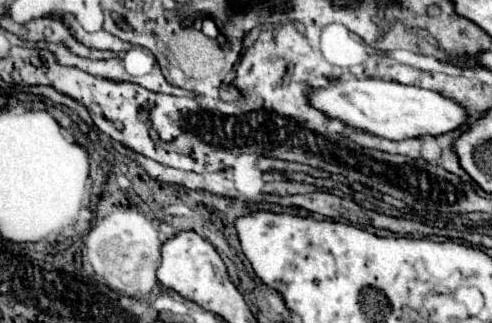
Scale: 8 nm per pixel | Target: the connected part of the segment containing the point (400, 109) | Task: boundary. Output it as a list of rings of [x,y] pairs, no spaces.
[[[339,79],[329,87],[311,89],[309,103],[331,119],[339,119],[351,127],[363,129],[365,133],[393,141],[413,139],[417,135],[437,137],[457,131],[469,121],[469,113],[461,107],[461,103],[453,103],[453,99],[445,99],[445,95],[437,91],[409,87],[387,79]]]

